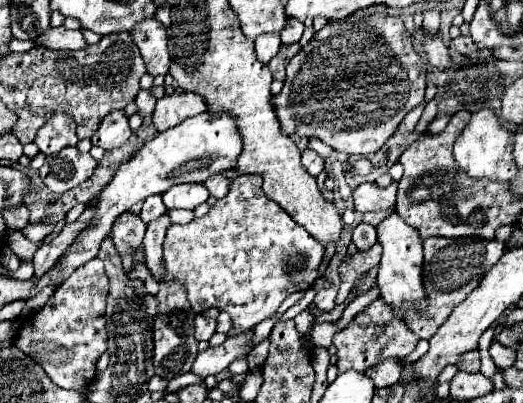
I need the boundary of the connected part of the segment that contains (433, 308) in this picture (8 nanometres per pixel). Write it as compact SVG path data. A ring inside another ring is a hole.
M430 237L424 241L424 287L428 293L430 309L428 313L420 313L422 321L418 315L406 315L404 323L412 327L412 331L420 339L430 339L438 327L448 319L450 311L470 295L490 271L498 263L498 259L504 253L504 243L502 241L486 241L486 239L446 239L446 237Z

